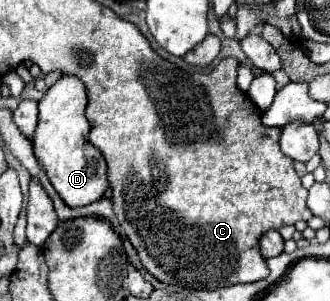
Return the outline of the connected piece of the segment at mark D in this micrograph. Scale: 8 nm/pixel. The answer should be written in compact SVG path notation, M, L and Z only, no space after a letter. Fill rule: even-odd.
M62 75L40 99L38 127L32 137L34 153L46 171L50 183L68 207L80 207L98 201L108 189L106 161L102 153L88 141L90 123L86 121L88 93L78 77Z

